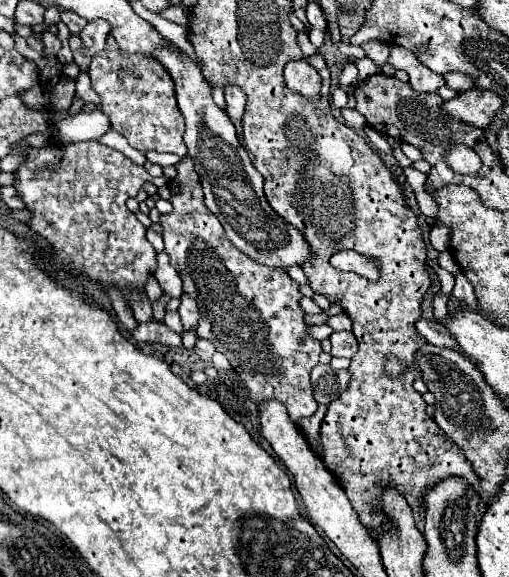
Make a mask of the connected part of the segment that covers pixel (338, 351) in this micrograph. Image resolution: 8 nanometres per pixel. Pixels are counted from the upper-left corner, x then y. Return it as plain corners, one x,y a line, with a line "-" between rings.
339,331
331,335
331,355
333,357
353,357
357,353
357,339
351,331

